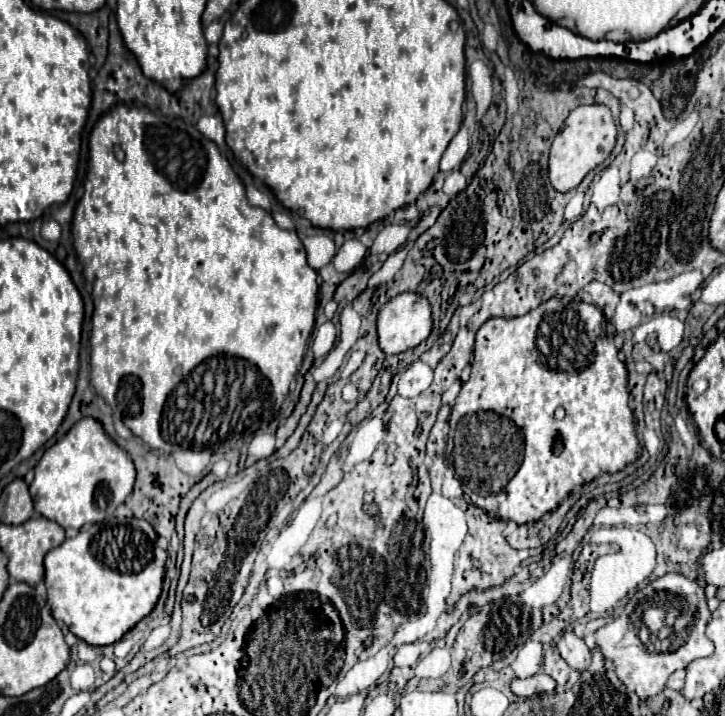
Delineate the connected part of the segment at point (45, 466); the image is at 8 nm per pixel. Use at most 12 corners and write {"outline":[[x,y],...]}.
{"outline":[[82,418],[44,452],[38,514],[80,530],[132,492],[130,456]]}

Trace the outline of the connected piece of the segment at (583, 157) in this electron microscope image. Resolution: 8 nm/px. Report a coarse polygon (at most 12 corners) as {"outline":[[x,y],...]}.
{"outline":[[606,106],[572,110],[550,148],[552,186],[576,188],[610,156]]}

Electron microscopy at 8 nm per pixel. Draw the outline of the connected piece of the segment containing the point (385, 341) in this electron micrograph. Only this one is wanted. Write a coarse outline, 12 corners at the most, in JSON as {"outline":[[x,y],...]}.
{"outline":[[398,294],[378,312],[386,354],[416,348],[432,332],[430,302]]}

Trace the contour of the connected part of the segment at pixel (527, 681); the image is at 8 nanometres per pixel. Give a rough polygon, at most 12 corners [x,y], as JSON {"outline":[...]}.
{"outline":[[548,674],[512,680],[520,698],[554,692],[556,682]]}

